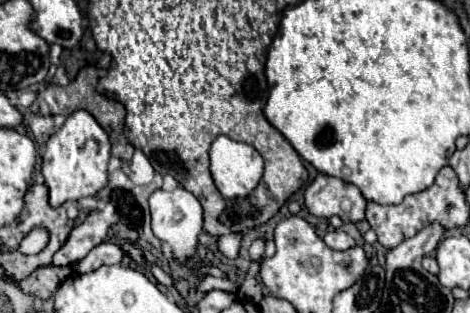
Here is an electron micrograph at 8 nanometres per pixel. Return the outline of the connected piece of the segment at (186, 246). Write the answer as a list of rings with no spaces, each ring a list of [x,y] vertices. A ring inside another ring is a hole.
[[[177,187],[173,191],[157,189],[149,197],[149,207],[151,207],[153,233],[161,243],[171,245],[173,259],[177,263],[185,263],[185,261],[193,259],[197,253],[197,247],[199,247],[199,235],[203,231],[203,209],[201,209],[201,203],[197,201],[197,197],[183,187]]]

